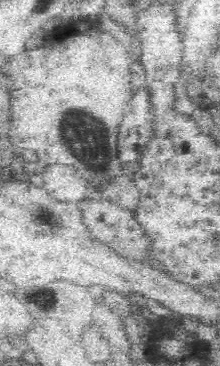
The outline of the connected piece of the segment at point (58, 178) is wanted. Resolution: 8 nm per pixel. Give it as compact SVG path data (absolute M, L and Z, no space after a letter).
M49 165L49 167L40 166L37 171L43 171L45 189L49 195L61 201L80 203L89 193L87 180L83 178L77 168L66 165Z

